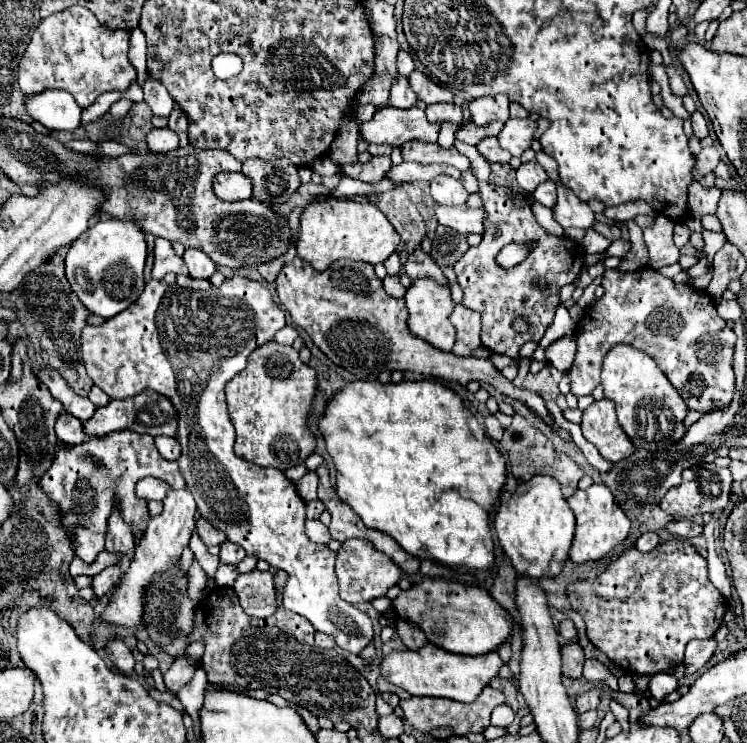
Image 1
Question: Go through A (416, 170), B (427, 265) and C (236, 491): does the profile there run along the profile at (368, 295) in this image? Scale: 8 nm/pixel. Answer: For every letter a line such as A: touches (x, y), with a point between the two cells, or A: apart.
A: apart
B: apart
C: touches (281, 305)

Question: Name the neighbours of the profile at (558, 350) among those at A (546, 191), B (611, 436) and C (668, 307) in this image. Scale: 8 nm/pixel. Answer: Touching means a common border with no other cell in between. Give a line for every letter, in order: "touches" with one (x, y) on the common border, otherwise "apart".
A: apart
B: apart
C: touches (574, 354)

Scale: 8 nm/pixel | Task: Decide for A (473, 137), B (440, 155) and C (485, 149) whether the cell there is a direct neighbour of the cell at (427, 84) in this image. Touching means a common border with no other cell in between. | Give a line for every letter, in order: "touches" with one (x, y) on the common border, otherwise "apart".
A: apart
B: apart
C: apart

